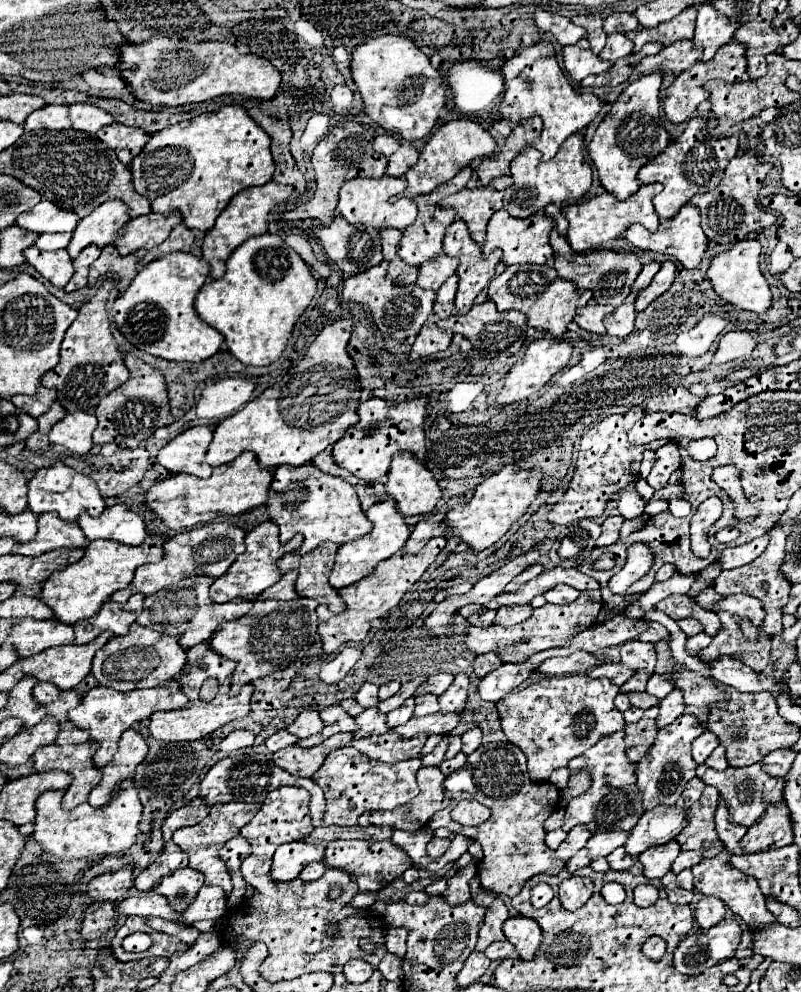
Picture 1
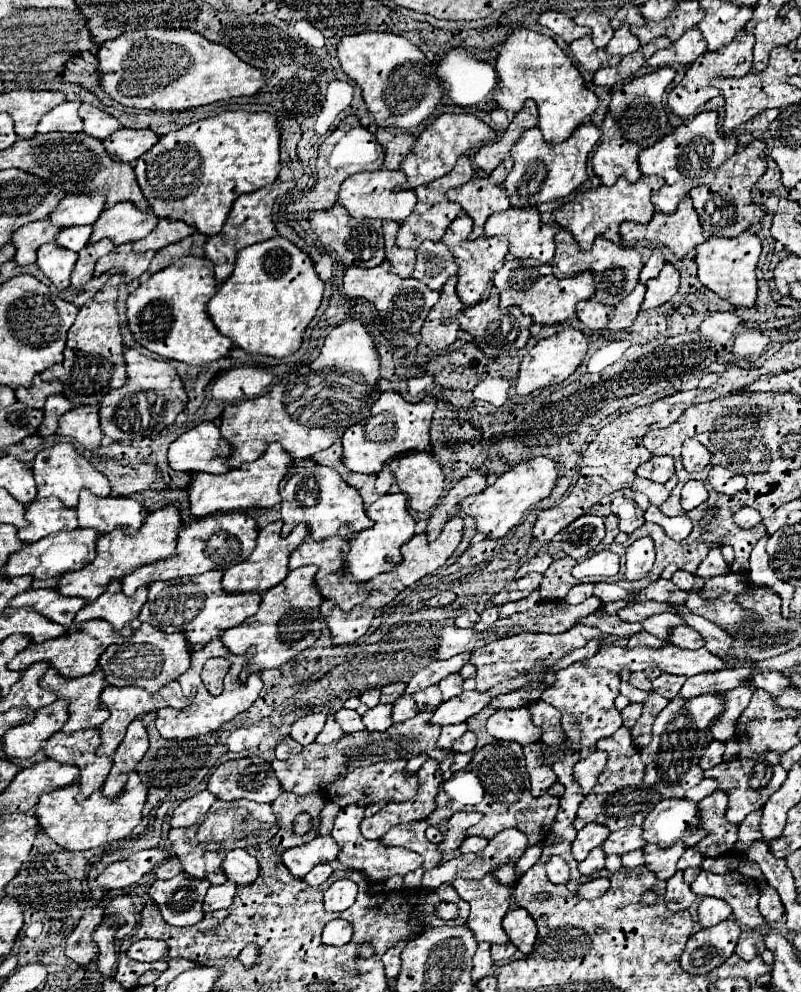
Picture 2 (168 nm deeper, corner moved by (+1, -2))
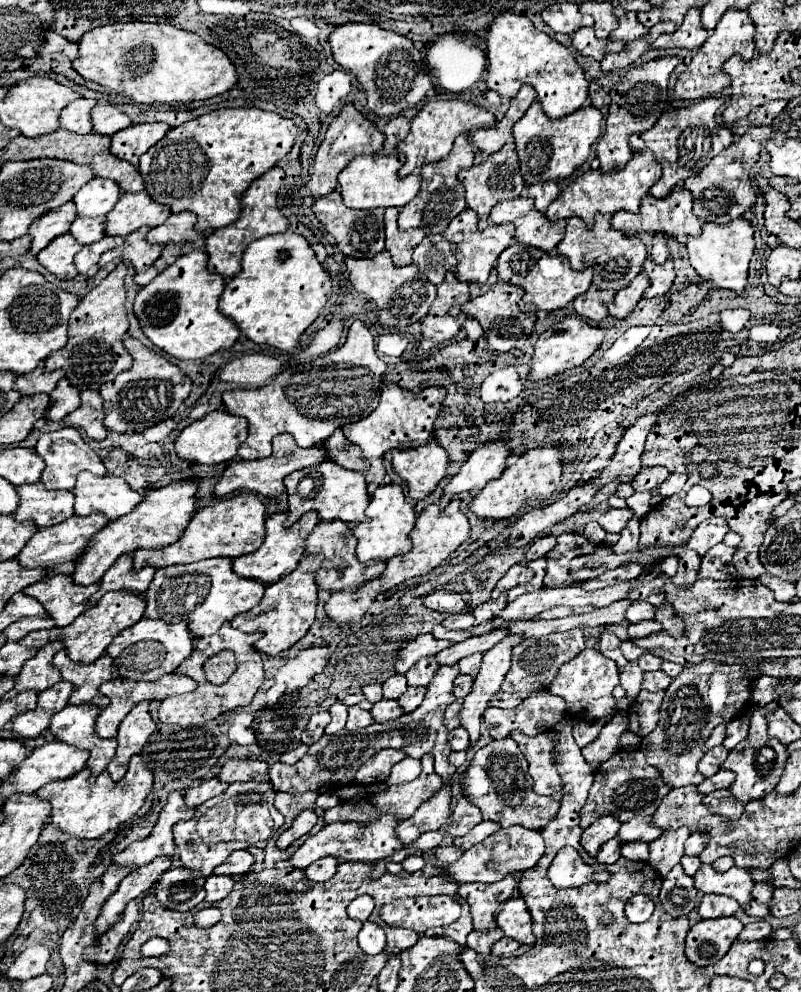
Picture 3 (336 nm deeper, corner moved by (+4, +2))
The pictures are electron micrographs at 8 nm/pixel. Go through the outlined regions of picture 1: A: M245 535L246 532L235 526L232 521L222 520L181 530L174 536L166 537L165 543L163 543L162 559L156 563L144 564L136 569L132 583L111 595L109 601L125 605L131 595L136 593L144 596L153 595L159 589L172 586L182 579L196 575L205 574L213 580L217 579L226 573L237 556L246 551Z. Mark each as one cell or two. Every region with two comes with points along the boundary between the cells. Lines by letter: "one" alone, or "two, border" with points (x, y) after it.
A: one

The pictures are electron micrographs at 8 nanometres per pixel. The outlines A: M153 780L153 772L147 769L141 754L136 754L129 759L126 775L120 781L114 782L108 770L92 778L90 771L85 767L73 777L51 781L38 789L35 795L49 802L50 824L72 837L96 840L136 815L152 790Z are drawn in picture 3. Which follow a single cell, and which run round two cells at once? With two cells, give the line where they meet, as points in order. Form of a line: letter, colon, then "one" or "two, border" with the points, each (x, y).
A: one

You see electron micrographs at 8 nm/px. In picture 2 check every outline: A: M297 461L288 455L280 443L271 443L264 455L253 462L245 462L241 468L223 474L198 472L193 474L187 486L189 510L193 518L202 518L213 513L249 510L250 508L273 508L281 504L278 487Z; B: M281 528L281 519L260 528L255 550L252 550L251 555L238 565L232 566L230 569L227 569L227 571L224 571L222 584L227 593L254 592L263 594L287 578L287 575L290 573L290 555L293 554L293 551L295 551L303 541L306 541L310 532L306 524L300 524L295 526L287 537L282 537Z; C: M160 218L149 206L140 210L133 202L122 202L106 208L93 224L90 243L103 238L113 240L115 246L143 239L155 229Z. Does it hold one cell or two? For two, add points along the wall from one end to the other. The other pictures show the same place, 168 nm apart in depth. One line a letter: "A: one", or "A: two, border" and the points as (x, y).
A: one
B: one
C: one

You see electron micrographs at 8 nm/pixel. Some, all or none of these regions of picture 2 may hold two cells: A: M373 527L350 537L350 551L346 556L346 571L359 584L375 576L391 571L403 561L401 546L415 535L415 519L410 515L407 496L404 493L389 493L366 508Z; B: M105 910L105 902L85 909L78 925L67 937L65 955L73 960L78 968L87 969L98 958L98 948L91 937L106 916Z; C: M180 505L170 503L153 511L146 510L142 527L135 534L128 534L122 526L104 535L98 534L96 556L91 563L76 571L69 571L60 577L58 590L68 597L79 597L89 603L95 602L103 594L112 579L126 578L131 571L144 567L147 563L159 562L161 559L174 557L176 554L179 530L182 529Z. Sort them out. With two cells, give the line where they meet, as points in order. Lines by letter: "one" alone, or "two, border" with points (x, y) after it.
A: one
B: one
C: one

